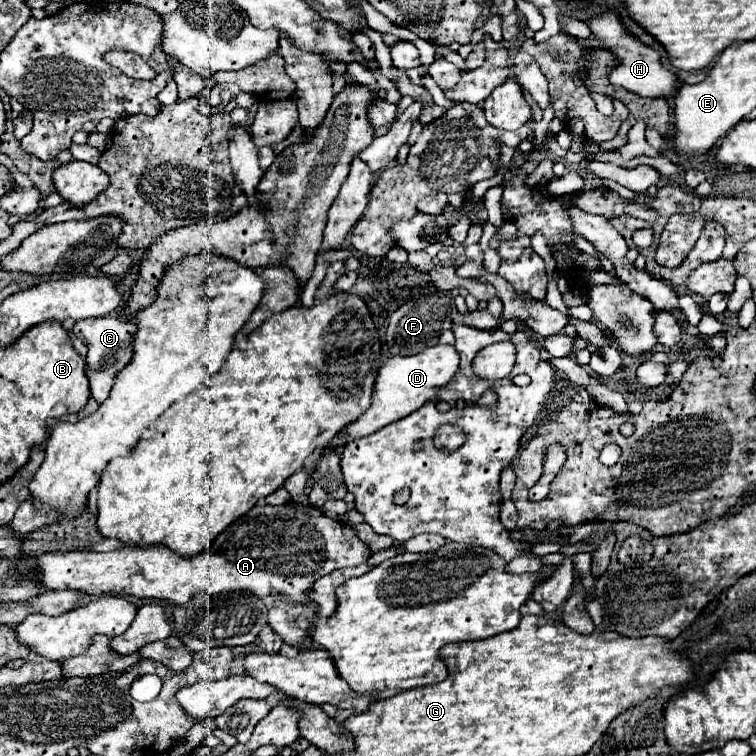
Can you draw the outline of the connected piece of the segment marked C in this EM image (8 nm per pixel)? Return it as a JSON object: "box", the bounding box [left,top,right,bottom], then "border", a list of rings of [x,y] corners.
{"box":[72,315,136,403],"border":[[[116,315],[94,317],[94,319],[80,319],[80,321],[76,321],[72,333],[88,347],[86,375],[90,379],[90,391],[92,391],[92,397],[98,403],[102,403],[108,397],[110,389],[112,389],[112,381],[114,381],[116,373],[120,369],[124,369],[126,363],[130,361],[130,355],[132,355],[130,341],[132,341],[132,337],[136,333],[136,323],[120,319]]]}

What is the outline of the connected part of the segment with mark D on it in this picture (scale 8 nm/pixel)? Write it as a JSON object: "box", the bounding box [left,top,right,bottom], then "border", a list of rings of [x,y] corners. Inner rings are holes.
{"box":[346,343,458,437],"border":[[[438,343],[412,357],[390,357],[378,371],[372,405],[360,419],[356,419],[354,423],[350,423],[346,427],[348,435],[352,435],[352,437],[372,435],[372,433],[380,431],[382,427],[404,419],[406,415],[420,409],[424,403],[436,399],[438,391],[446,383],[450,383],[450,379],[454,377],[456,371],[458,371],[458,353],[452,345]]]}

